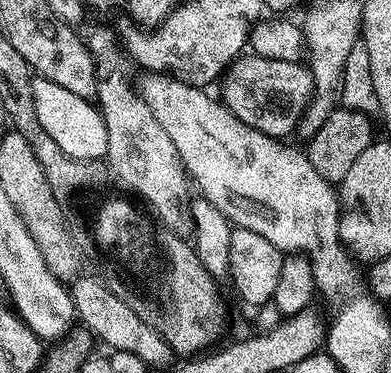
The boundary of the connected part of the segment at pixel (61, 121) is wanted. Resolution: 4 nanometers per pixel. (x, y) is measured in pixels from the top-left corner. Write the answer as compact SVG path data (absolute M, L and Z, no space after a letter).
M37 76L32 82L34 91L34 111L38 111L38 123L74 159L94 159L95 161L108 156L108 132L104 122L104 114L92 101L78 98L71 91L66 91L56 82L47 81Z

